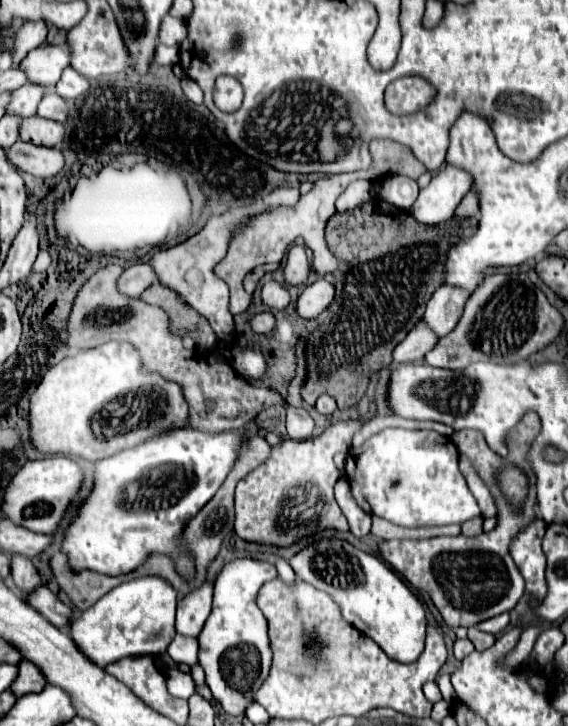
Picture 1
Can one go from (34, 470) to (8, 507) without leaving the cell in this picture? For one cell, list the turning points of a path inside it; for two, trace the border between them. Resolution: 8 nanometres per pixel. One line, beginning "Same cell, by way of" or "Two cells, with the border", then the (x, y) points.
Same cell, by way of (22, 482)

